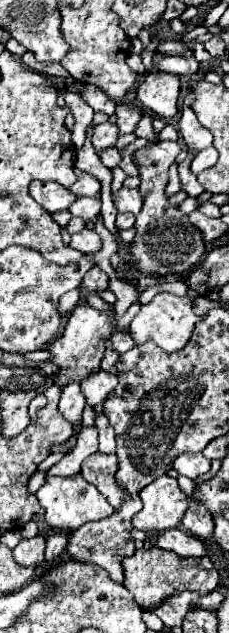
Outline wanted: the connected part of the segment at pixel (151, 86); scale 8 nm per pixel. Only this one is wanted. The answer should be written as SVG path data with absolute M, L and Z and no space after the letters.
M152 71L146 75L142 85L136 89L136 99L152 115L170 119L178 111L178 107L176 107L178 91L180 91L178 75L164 73L164 71Z

